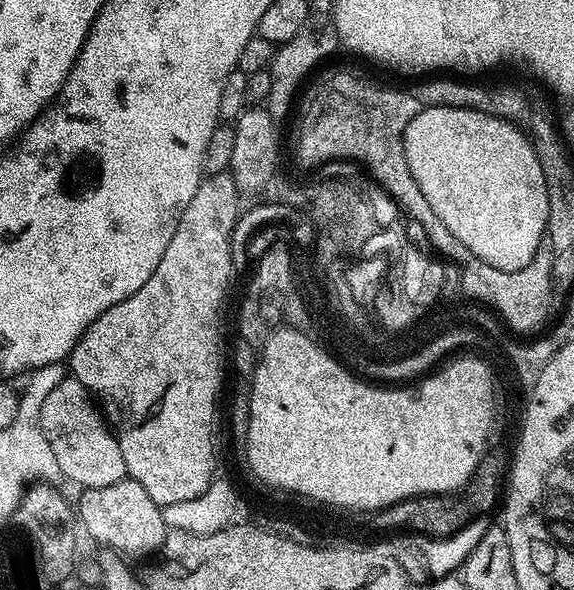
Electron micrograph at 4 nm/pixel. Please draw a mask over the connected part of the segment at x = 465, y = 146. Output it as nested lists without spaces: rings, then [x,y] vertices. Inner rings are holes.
[[[426,106],[421,108],[416,116],[409,121],[405,129],[405,152],[406,160],[410,166],[419,188],[425,194],[431,208],[436,216],[475,254],[475,256],[491,264],[492,268],[503,273],[514,273],[517,269],[526,268],[532,263],[532,258],[536,256],[538,250],[542,249],[543,239],[546,237],[546,226],[548,224],[548,194],[547,182],[543,176],[542,165],[533,142],[528,133],[518,123],[500,118],[494,114],[488,114],[486,110],[478,110],[468,106]]]

